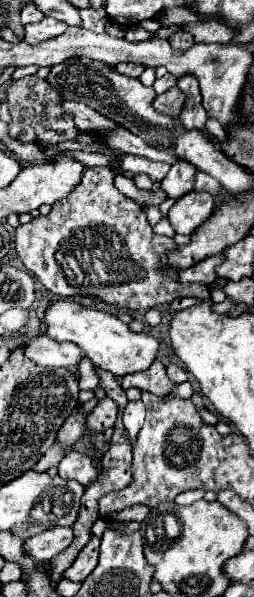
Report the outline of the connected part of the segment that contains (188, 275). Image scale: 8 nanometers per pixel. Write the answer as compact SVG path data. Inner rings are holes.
M215 255L215 257L209 257L209 259L203 259L201 263L185 269L185 271L179 271L179 281L181 283L201 283L201 285L211 285L217 275L215 275L215 267L223 261L223 255Z

